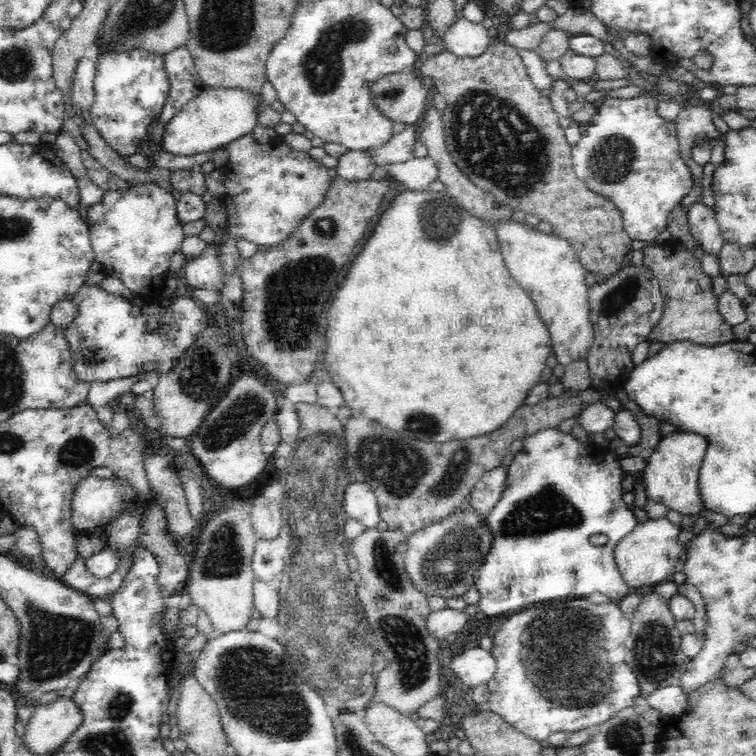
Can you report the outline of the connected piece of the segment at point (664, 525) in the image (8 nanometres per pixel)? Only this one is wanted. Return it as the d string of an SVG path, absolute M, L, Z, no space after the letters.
M666 516L652 517L648 522L638 523L614 548L617 567L631 590L643 586L652 586L666 581L674 562L680 560L680 544L678 544L680 526L672 524Z

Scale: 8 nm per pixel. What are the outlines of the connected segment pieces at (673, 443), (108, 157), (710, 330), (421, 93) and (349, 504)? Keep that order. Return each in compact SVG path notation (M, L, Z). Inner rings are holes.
M687 430L675 431L664 437L647 459L648 464L640 474L647 500L659 502L668 510L676 510L682 515L700 513L705 503L701 499L698 480L708 447L709 438L700 433L687 432Z
M76 116L74 120L82 130L83 138L90 146L90 154L118 178L136 185L146 184L150 180L158 182L169 181L171 172L169 169L157 168L155 171L150 172L130 165L104 140L104 137L97 131L97 128L90 122L88 117Z
M677 242L665 244L646 244L643 246L644 265L659 280L664 301L662 318L654 325L647 336L647 342L662 342L664 345L674 341L690 341L694 344L718 345L734 339L733 326L730 326L720 313L718 298L712 294L712 278L696 260L693 251Z
M404 70L378 78L371 86L370 96L390 120L410 126L421 120L429 103L431 91L425 90L427 83Z
M350 483L343 502L344 513L365 528L376 527L381 521L376 495L364 483Z

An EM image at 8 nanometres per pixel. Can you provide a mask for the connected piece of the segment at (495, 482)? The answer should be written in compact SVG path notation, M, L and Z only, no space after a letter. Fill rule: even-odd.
M498 466L486 472L470 491L470 508L480 516L489 516L489 512L502 498L508 480L508 469Z

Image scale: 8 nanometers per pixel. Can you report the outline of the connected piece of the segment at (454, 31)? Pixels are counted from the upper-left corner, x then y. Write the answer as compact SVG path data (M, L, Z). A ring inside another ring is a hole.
M463 16L446 28L443 48L451 55L462 59L481 56L487 46L494 40L495 34L486 29L482 23L468 21Z

